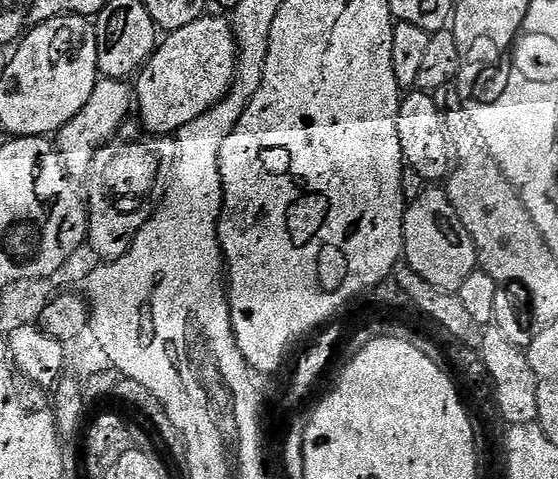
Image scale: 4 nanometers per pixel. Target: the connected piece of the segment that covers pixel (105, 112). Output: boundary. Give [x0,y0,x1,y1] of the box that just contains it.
[55,78,134,176]

